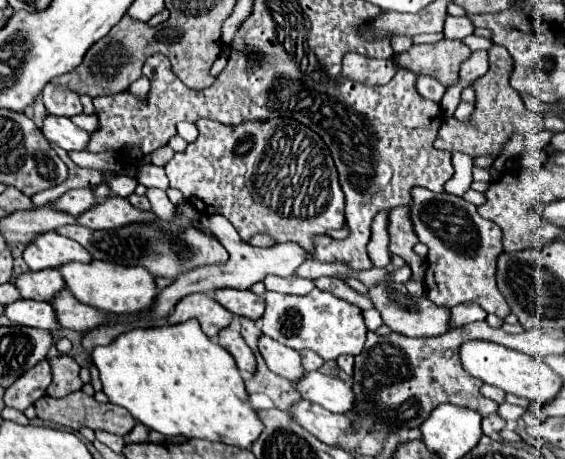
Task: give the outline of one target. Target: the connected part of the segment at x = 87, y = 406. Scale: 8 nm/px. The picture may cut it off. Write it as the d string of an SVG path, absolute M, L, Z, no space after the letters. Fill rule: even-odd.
M77 391L77 393L71 393L63 399L55 399L55 397L41 397L37 403L35 403L35 409L37 409L37 417L39 419L45 419L45 421L51 421L51 423L59 423L63 427L69 427L73 431L79 431L81 427L89 427L89 429L103 429L103 431L109 431L113 435L127 435L133 427L135 427L135 419L127 413L127 409L121 409L113 403L99 403L95 401L93 397L85 395L83 391Z

